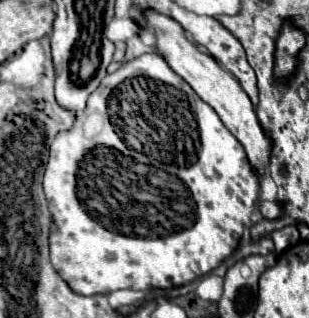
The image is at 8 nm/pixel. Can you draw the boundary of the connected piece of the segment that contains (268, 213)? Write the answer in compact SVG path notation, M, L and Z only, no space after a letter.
M263 202L261 204L261 214L263 214L263 218L267 218L267 220L275 220L275 218L281 218L281 214L283 214L283 202Z

